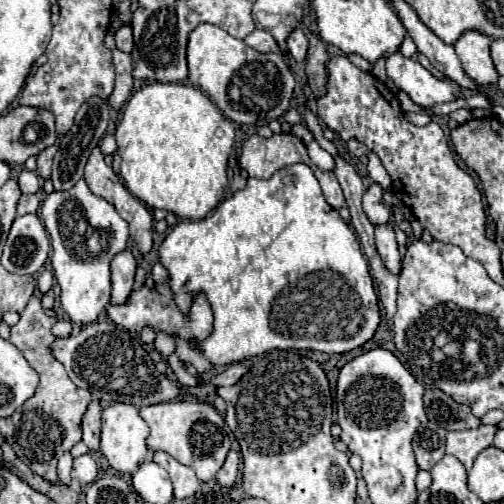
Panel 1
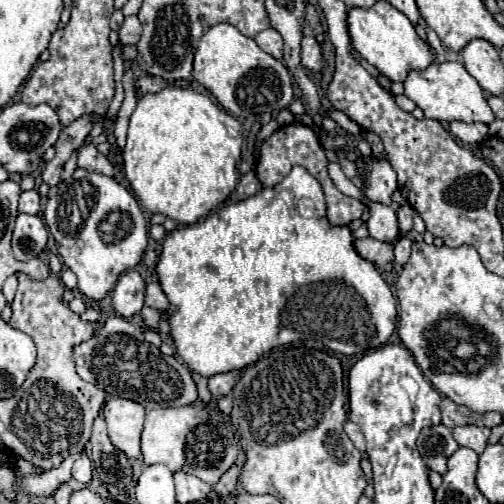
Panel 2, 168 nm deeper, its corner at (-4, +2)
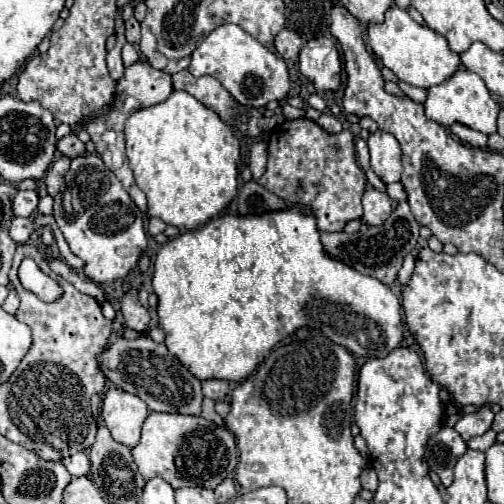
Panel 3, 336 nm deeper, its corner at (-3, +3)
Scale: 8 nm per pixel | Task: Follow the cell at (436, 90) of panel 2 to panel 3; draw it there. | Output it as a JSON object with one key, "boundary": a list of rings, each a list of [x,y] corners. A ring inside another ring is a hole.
{"boundary":[[[459,67],[447,81],[429,87],[427,89],[427,101],[425,101],[425,113],[427,119],[439,123],[439,125],[453,125],[453,123],[463,123],[475,131],[481,131],[485,135],[491,135],[497,131],[497,113],[499,105],[485,87],[483,79],[465,67]]]}

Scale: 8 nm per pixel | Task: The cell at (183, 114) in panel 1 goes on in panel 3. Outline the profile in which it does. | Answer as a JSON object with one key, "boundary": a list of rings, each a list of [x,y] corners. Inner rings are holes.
{"boundary":[[[173,91],[163,103],[135,111],[125,123],[127,159],[135,173],[135,183],[147,197],[147,215],[159,217],[167,225],[179,229],[195,229],[213,215],[221,213],[237,195],[237,165],[239,165],[239,139],[221,117],[199,103],[187,91]]]}

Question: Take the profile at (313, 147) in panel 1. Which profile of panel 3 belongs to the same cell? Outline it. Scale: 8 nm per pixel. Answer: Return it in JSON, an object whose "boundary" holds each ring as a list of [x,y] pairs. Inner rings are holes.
{"boundary":[[[369,189],[363,195],[363,219],[367,225],[383,225],[385,219],[391,215],[391,201],[387,193],[377,189]]]}

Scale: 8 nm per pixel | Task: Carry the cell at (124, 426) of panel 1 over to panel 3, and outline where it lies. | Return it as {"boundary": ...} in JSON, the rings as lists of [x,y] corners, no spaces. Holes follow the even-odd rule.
{"boundary":[[[109,389],[103,397],[101,417],[107,425],[107,429],[111,431],[115,441],[119,441],[131,449],[139,443],[141,425],[143,425],[147,413],[149,413],[147,405],[131,393],[125,393],[119,389]]]}

